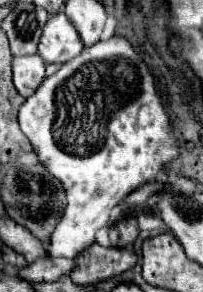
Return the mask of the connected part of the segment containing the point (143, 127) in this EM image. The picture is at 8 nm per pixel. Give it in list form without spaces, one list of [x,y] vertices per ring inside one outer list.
[[[110,37],[108,41],[98,41],[98,43],[92,45],[92,47],[84,47],[84,51],[82,51],[76,59],[64,63],[52,77],[46,77],[46,79],[40,83],[40,87],[36,89],[36,93],[30,95],[30,97],[24,101],[24,105],[20,107],[20,111],[18,111],[18,123],[20,123],[22,133],[30,139],[30,143],[32,143],[34,151],[38,153],[40,161],[42,161],[44,165],[48,165],[48,171],[52,171],[52,175],[56,175],[56,179],[60,179],[60,183],[62,183],[64,189],[66,189],[68,205],[66,205],[64,217],[60,219],[58,227],[54,229],[54,233],[52,233],[52,237],[50,237],[50,245],[48,245],[48,249],[46,249],[46,251],[48,251],[48,257],[68,257],[68,259],[72,259],[72,257],[76,257],[84,247],[90,247],[90,245],[94,243],[96,231],[98,231],[100,227],[106,227],[106,225],[108,225],[110,211],[118,205],[118,201],[120,201],[122,197],[126,197],[130,191],[134,191],[136,187],[140,187],[140,185],[144,185],[146,181],[154,179],[154,177],[166,167],[166,163],[170,163],[172,159],[178,157],[178,143],[176,143],[176,139],[174,139],[174,135],[172,135],[170,119],[168,119],[168,115],[166,115],[166,111],[164,111],[164,107],[162,107],[162,103],[160,103],[160,97],[158,97],[158,93],[156,93],[156,89],[154,89],[152,75],[150,75],[148,67],[144,65],[144,61],[138,57],[138,53],[132,49],[132,45],[130,45],[124,37]]]

